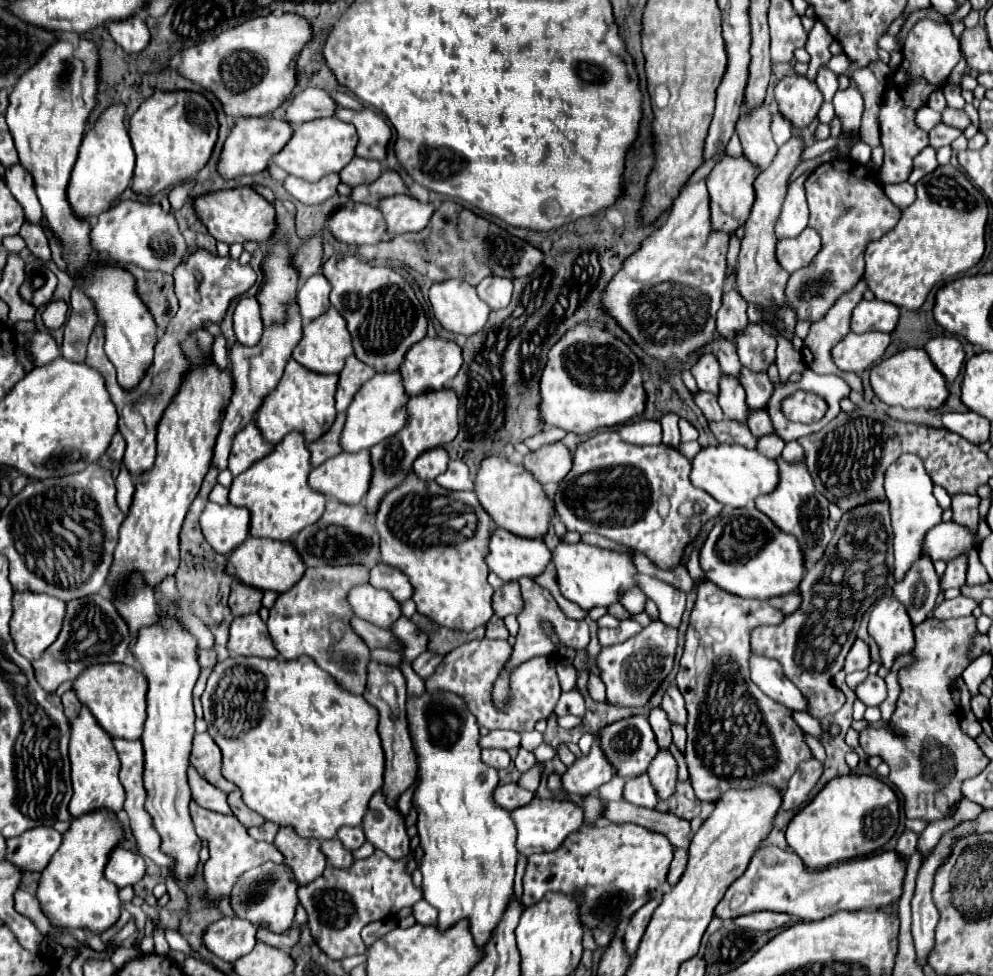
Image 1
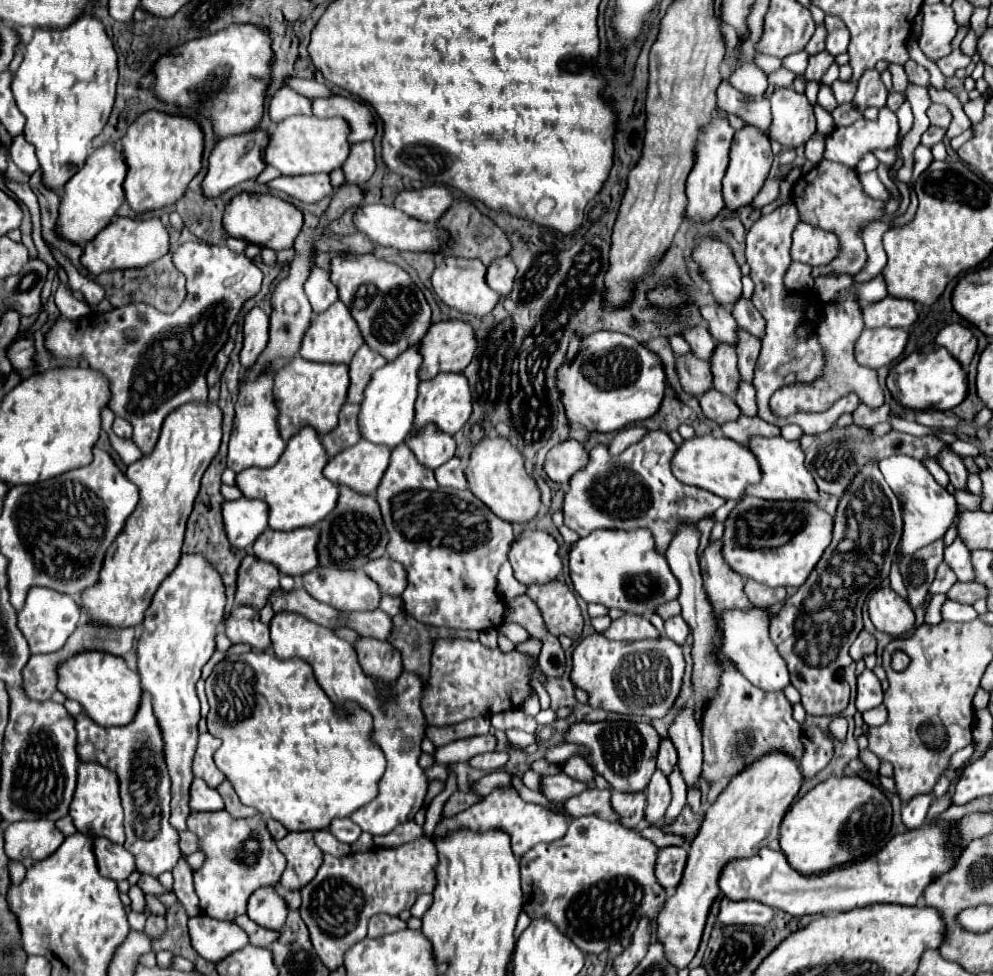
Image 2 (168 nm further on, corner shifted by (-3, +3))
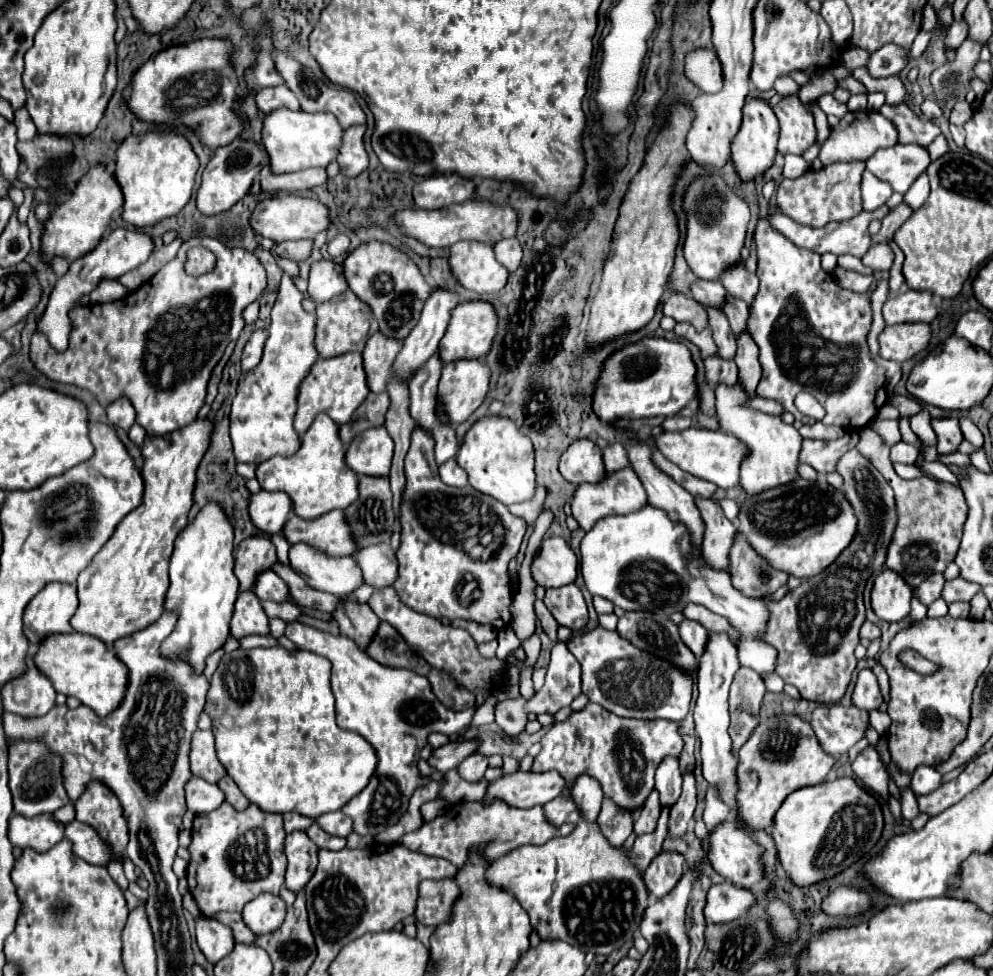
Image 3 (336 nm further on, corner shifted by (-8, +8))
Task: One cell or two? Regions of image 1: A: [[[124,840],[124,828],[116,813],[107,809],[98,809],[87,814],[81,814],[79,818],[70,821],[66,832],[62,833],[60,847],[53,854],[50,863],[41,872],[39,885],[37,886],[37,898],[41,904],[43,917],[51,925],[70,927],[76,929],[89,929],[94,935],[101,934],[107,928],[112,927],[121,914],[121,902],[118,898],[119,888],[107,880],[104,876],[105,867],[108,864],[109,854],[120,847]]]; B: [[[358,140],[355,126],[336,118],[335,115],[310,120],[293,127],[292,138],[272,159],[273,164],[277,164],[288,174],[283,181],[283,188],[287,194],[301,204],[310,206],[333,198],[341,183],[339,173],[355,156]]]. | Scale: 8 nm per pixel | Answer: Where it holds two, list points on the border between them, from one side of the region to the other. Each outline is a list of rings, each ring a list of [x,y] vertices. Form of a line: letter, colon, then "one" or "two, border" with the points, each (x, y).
A: one
B: two, border (338, 173), (330, 172), (316, 181), (308, 181), (296, 175), (288, 175)

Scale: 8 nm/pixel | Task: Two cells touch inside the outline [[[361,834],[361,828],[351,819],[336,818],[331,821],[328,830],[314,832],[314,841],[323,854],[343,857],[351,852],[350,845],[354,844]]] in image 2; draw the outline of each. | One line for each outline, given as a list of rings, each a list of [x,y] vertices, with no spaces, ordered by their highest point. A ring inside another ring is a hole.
[[[336,818],[331,821],[328,831],[331,835],[341,841],[341,843],[347,843],[347,845],[354,844],[362,834],[359,825],[356,825],[354,821],[349,818]]]
[[[317,830],[314,832],[314,841],[323,854],[334,855],[334,857],[343,857],[351,852],[347,843],[341,843],[335,839],[328,830]]]

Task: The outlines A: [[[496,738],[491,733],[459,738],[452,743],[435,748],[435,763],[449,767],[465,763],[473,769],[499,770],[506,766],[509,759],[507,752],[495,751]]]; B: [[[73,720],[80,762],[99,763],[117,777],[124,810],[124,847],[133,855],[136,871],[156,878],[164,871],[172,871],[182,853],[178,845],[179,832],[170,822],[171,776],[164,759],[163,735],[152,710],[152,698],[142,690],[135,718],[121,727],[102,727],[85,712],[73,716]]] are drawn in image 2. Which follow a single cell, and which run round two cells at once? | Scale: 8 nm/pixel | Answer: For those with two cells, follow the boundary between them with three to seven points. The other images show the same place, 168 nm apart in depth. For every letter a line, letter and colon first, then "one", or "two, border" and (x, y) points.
A: two, border (494, 751), (490, 750), (475, 754), (468, 762)
B: one

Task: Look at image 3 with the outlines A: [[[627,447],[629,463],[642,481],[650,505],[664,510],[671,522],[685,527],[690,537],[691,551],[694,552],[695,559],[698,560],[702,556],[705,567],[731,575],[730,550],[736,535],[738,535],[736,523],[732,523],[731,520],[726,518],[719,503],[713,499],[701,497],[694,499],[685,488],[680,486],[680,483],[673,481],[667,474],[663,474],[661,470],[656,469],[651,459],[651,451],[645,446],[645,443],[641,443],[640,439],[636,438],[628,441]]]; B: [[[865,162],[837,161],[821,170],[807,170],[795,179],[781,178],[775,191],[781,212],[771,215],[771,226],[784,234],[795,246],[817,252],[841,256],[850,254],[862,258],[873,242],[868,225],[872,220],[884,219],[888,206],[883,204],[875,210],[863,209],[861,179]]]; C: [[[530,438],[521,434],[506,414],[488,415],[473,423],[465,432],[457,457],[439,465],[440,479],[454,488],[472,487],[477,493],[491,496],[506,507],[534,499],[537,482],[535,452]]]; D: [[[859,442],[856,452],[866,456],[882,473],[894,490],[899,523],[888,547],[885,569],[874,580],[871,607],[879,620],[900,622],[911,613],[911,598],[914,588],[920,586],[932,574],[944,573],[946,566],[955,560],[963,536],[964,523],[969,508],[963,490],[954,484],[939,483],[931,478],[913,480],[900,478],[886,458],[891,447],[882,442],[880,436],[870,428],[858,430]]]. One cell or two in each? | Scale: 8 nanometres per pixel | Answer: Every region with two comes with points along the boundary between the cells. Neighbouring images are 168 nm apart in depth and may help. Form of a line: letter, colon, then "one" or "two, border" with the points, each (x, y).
A: two, border (695, 499), (694, 501), (704, 524), (704, 533), (701, 540), (702, 555)
B: two, border (863, 209), (847, 219), (833, 220), (822, 226), (810, 226), (799, 223), (781, 211)
C: two, border (456, 457), (457, 464), (467, 475), (468, 485)
D: two, border (885, 567), (894, 570), (913, 588)

